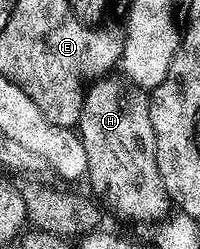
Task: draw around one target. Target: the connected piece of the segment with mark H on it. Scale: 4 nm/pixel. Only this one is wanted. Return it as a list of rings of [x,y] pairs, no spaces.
[[[107,74],[99,78],[86,89],[82,97],[83,113],[77,125],[79,137],[87,152],[87,175],[91,180],[91,188],[97,195],[103,196],[107,192],[107,200],[115,207],[115,212],[123,216],[131,212],[135,220],[151,220],[159,222],[172,211],[173,205],[165,186],[161,182],[161,170],[157,170],[157,154],[155,153],[155,135],[153,122],[149,118],[151,101],[148,93],[126,78],[115,74]]]

